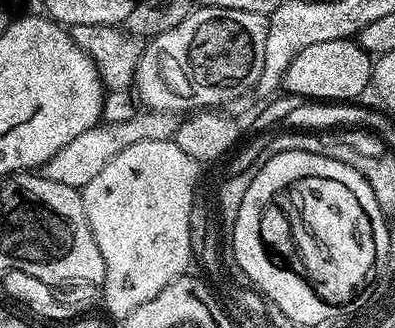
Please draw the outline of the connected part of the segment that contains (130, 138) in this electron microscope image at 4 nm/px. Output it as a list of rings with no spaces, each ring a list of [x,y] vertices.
[[[150,110],[136,111],[129,122],[100,122],[85,130],[85,134],[77,134],[69,146],[61,146],[61,150],[57,150],[57,154],[53,154],[53,158],[49,158],[49,162],[43,165],[41,174],[53,182],[61,182],[61,186],[82,190],[90,180],[97,178],[97,174],[101,174],[101,170],[105,170],[105,166],[109,166],[109,162],[113,162],[113,158],[117,158],[117,154],[121,154],[121,150],[129,150],[129,146],[137,146],[137,142],[172,139],[176,123],[172,113]]]

